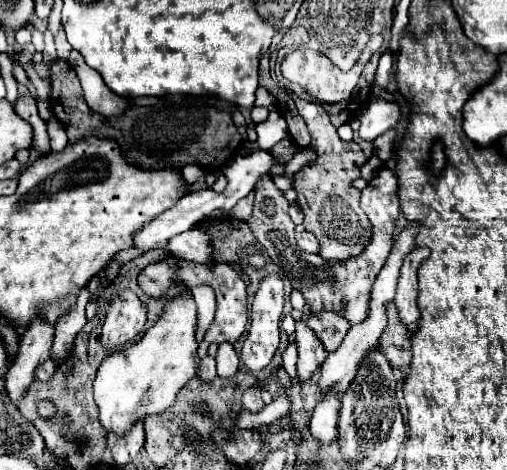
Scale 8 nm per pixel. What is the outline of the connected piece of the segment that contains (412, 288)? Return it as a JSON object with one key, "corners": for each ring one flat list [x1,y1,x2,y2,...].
{"corners":[[418,247,404,257,404,265,400,269,400,279,398,279,394,303,398,307,400,319,406,325,414,325,420,319,420,311,418,311,418,267,428,257,430,257,430,251,426,251,424,247]]}

